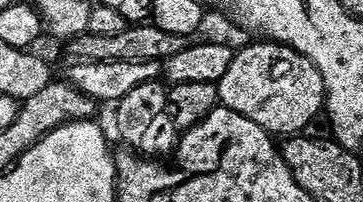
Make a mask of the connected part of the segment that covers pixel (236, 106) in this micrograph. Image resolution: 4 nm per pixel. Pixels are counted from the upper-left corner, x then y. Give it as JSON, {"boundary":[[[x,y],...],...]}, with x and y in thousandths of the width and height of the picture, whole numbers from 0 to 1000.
{"boundary":[[[697,203],[689,233],[656,248],[636,302],[636,342],[595,421],[606,525],[702,599],[755,678],[818,678],[898,545],[895,426],[879,342],[843,272],[749,203]]]}

